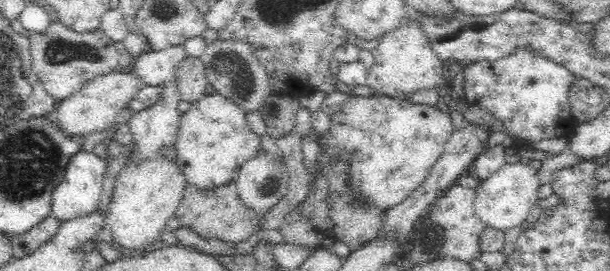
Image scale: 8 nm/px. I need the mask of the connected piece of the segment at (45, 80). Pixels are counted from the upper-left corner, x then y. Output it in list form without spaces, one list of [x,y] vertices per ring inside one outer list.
[[[51,19],[43,33],[30,32],[27,37],[30,43],[32,69],[47,94],[57,100],[65,100],[71,94],[79,92],[88,80],[112,73],[119,67],[121,54],[115,46],[116,43],[100,28],[91,32],[77,32],[61,21],[54,22]]]

